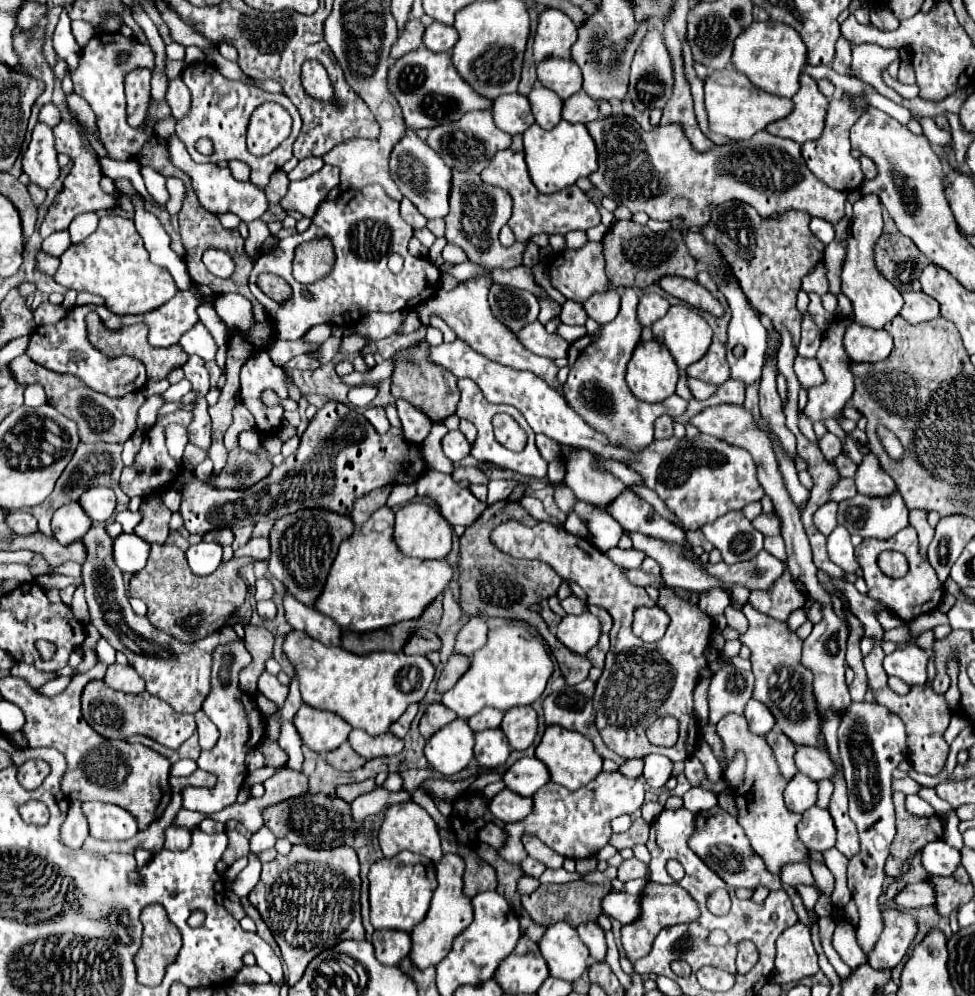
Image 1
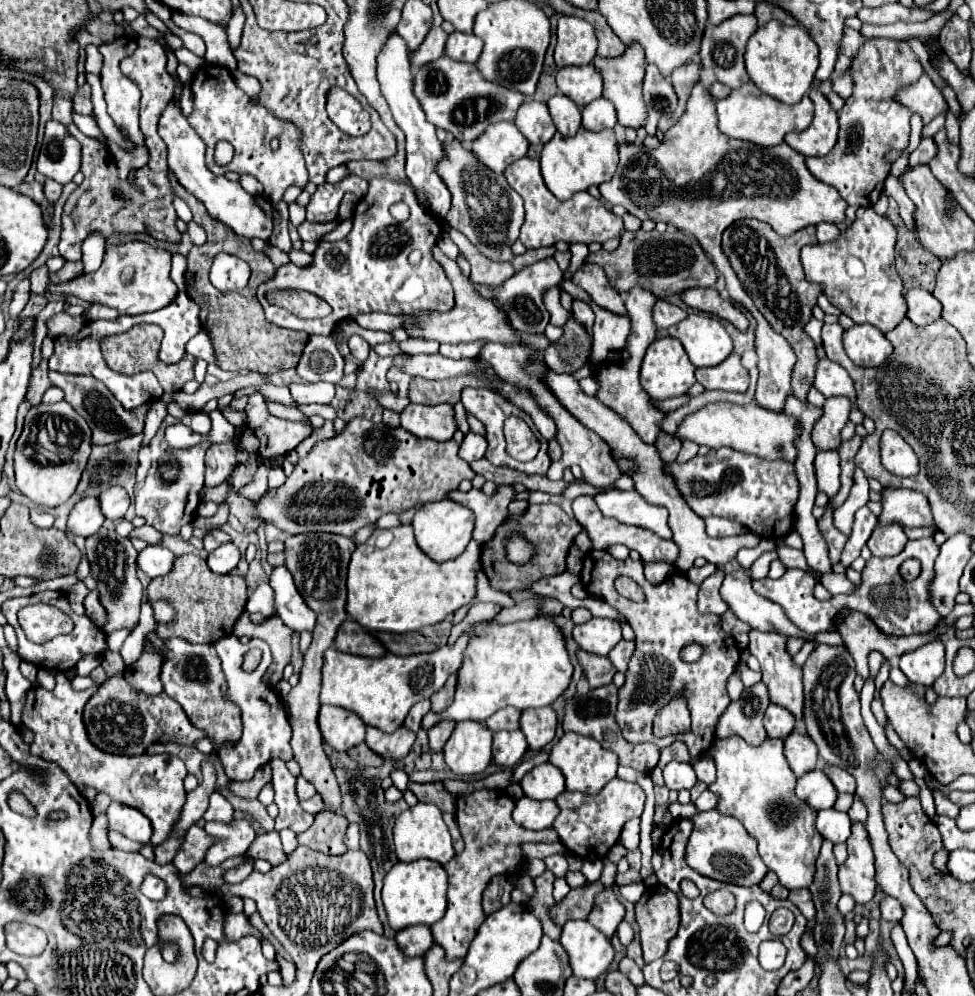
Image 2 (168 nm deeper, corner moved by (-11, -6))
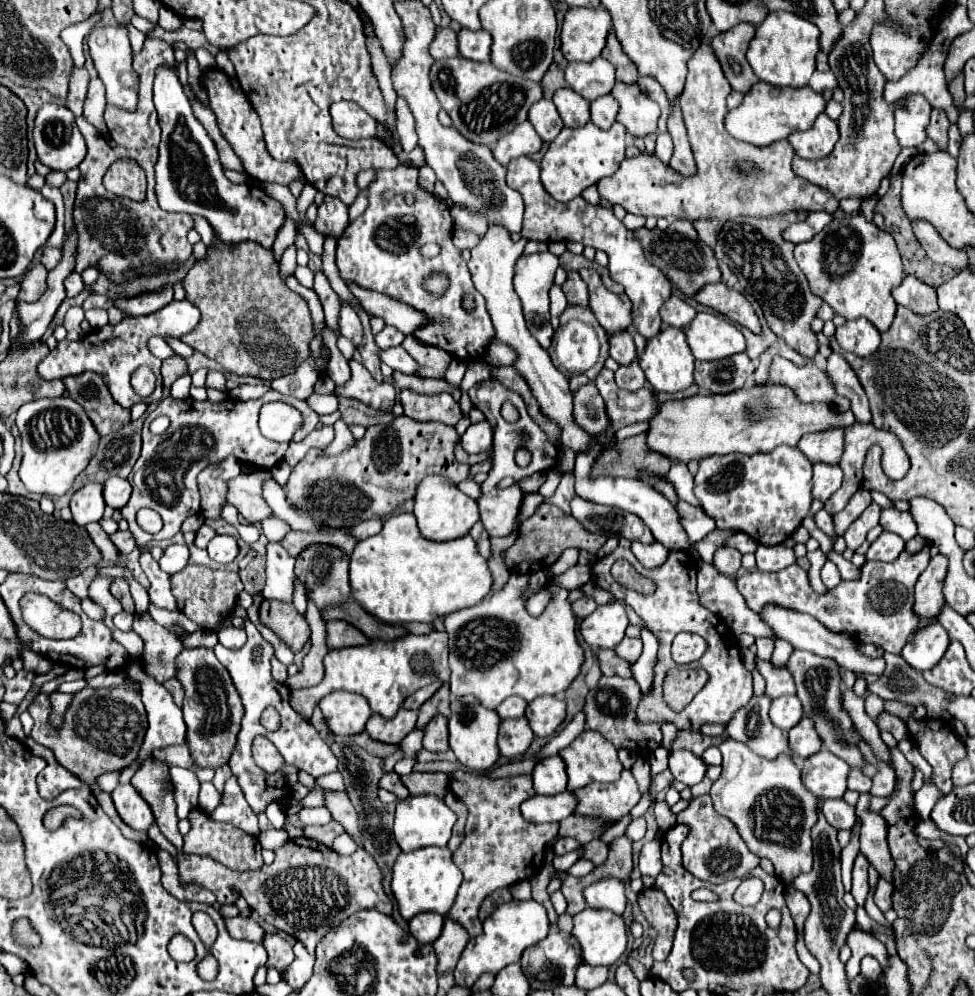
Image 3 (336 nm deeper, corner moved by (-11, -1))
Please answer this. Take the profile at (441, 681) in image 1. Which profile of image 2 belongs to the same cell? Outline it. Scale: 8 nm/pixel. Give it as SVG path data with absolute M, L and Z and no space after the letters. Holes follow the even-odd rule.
M452 674L448 678L448 682L444 684L444 688L440 692L432 694L432 710L434 712L446 710L452 704L452 700L454 700L454 692L456 692L456 674Z

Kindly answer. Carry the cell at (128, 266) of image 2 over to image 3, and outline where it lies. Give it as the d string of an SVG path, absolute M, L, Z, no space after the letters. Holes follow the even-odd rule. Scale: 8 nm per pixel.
M164 287L158 293L146 293L134 299L116 299L114 305L134 317L140 317L140 315L150 315L154 311L160 311L170 301L172 301L172 287Z

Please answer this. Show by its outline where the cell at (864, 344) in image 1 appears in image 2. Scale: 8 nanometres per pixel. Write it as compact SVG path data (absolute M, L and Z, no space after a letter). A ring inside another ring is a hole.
M858 324L844 332L844 348L850 360L864 368L880 366L892 356L892 342L872 324Z

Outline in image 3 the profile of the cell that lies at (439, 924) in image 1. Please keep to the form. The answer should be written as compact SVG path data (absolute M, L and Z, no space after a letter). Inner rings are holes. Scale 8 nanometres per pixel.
M452 771L448 773L448 779L450 791L466 803L470 815L466 821L466 837L452 857L456 867L462 871L464 881L446 917L452 917L470 933L470 937L476 937L482 931L482 923L478 919L482 901L500 887L510 887L534 877L542 869L546 847L558 835L558 825L534 825L522 817L520 803L526 797L536 795L530 775L492 779L480 773Z

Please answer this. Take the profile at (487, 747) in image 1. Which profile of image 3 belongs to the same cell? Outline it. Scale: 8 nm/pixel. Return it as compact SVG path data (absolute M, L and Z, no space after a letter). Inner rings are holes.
M526 717L520 719L504 719L500 723L500 735L498 735L498 745L500 753L504 757L520 757L526 753L534 739L534 731L528 725Z

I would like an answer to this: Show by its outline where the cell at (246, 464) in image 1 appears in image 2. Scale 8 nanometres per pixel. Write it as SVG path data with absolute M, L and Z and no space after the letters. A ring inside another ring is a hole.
M244 464L244 466L238 466L236 472L234 472L234 476L230 478L234 490L240 490L240 488L244 488L246 484L250 484L252 478L254 478L254 474L256 474L256 468L258 468L258 466L246 466L246 464Z

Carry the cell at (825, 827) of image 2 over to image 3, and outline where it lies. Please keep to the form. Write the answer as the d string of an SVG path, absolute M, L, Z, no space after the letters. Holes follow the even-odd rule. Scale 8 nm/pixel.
M826 799L822 813L828 819L828 823L834 825L836 829L852 829L854 827L854 821L856 821L854 807L842 799Z

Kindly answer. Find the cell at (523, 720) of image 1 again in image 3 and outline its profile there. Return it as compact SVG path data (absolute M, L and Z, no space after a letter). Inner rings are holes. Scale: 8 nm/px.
M552 695L536 697L526 707L526 719L530 721L530 727L536 737L554 735L564 717L566 717L566 701Z

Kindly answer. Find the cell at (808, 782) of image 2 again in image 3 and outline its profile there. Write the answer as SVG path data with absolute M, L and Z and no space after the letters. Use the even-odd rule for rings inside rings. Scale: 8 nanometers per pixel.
M820 749L816 755L802 763L802 783L818 797L838 799L846 793L850 765L832 755L828 749Z

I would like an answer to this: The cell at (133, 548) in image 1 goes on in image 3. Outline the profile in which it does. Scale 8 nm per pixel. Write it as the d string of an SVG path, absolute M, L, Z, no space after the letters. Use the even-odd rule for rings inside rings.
M168 545L158 563L160 563L162 571L174 575L188 565L188 559L190 559L190 551L186 545Z

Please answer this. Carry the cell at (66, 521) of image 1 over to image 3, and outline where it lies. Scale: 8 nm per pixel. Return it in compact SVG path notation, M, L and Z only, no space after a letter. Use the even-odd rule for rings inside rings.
M86 483L82 489L78 489L70 499L70 511L78 525L88 525L92 521L100 521L102 513L104 513L102 485Z

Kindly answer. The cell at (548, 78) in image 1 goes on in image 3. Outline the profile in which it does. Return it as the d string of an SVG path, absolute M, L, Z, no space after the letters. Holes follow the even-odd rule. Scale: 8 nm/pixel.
M598 57L590 63L570 63L566 67L566 81L584 99L594 101L612 91L616 85L616 75L612 63Z

